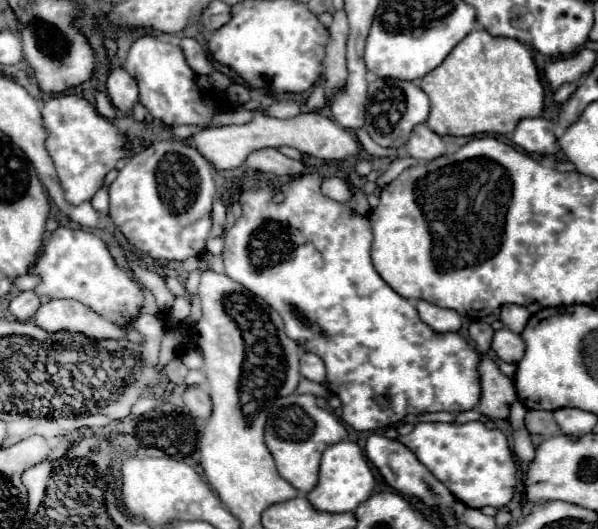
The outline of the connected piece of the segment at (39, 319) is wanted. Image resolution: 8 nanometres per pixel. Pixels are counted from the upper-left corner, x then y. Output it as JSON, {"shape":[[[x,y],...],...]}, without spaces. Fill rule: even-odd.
{"shape":[[[52,299],[50,303],[44,303],[30,323],[44,329],[46,333],[84,333],[88,339],[94,341],[124,339],[132,329],[132,323],[126,327],[108,323],[104,317],[96,315],[94,311],[88,311],[88,307],[74,299]]]}

